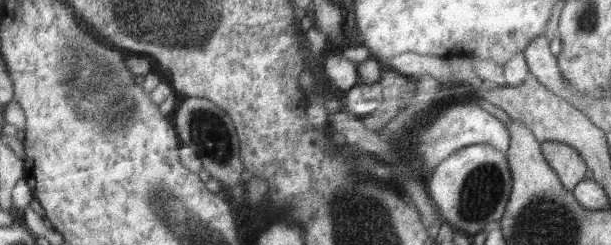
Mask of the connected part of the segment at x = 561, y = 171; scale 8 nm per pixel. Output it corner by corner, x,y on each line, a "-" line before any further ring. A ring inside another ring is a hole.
558,142
541,143
542,153
565,189
572,190
585,180
588,166
576,150

